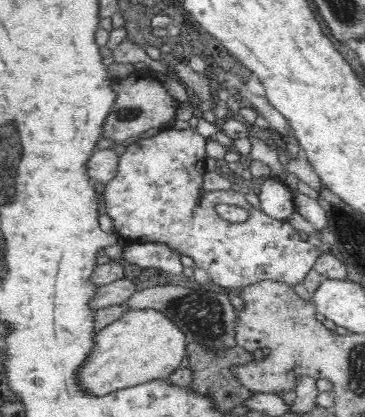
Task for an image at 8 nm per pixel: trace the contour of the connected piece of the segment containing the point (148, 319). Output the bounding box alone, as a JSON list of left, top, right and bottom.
[80,307,188,393]

